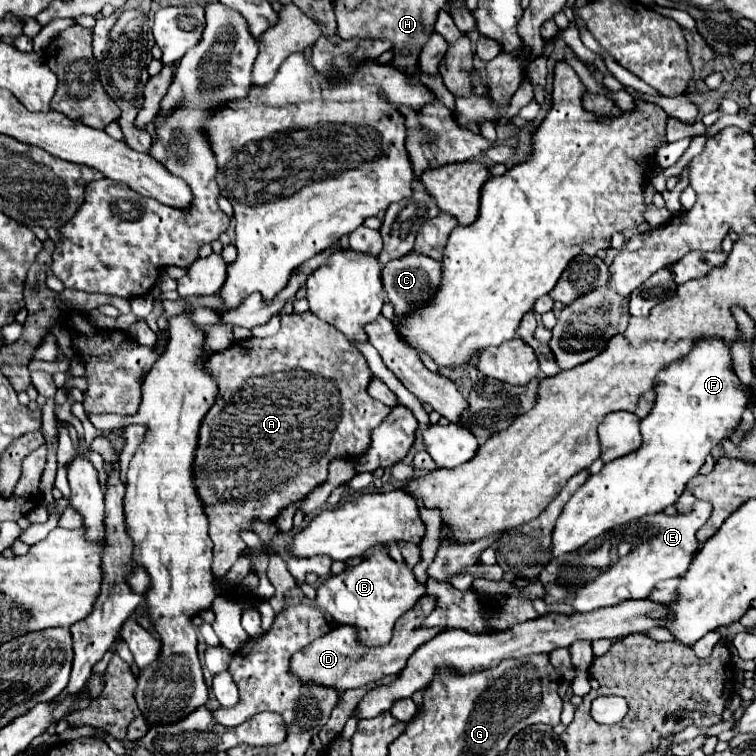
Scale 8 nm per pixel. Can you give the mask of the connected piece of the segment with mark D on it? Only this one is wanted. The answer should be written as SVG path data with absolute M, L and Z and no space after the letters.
M424 596L410 612L406 612L396 628L394 628L394 636L388 644L378 646L378 648L368 648L364 644L358 644L358 630L350 628L350 626L336 626L334 632L314 640L314 644L308 644L306 648L302 648L300 652L296 652L292 656L290 662L290 670L302 680L302 682L316 682L316 684L324 684L324 686L332 686L340 692L350 690L350 688L358 688L364 686L368 682L376 682L384 676L396 674L406 666L406 660L416 652L418 646L422 646L424 642L432 640L436 634L444 632L446 628L426 628L422 626L424 618L434 610L434 596Z

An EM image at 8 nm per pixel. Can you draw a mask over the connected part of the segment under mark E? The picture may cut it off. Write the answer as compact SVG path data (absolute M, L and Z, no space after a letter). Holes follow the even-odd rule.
M698 502L690 508L690 512L684 514L678 512L674 516L666 516L664 512L660 512L642 516L638 520L632 520L630 524L622 524L628 526L624 528L624 536L622 528L614 528L614 556L609 556L611 543L605 541L602 544L603 539L596 538L582 546L580 550L550 560L542 574L538 576L538 580L546 588L544 600L572 604L574 608L580 608L580 612L606 608L622 600L644 600L658 580L684 576L688 572L694 556L700 550L696 532L706 524L710 512L712 512L710 502ZM622 538L628 538L626 554L624 550L620 550Z

